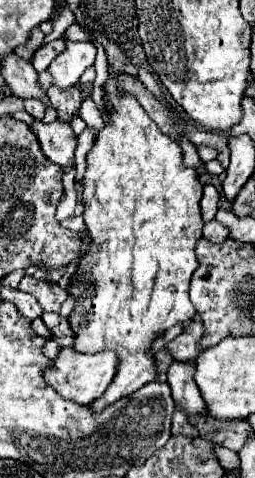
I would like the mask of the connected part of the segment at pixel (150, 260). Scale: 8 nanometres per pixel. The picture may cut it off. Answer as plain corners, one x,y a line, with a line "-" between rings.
95,35
95,39
99,43
103,43
105,51
107,51
107,59
109,59
109,79
105,81
105,93
109,95
111,99
111,125
105,125
105,129
101,129
97,133
97,141
93,145
93,149
87,153
87,171
85,171
85,189
83,189
83,199
87,201
87,207
85,207
85,225
89,229
89,235
91,235
91,243
89,243
89,249
79,257
79,265
77,265
77,273
73,275
71,283
69,283
69,295
75,299
75,309
71,311
71,315
67,317
69,319
69,325
73,327
73,333
75,333
75,343
73,343
73,351
77,353
101,353
101,351
115,351
117,355
117,373
113,377
113,383
111,387
99,397
95,399
91,407
93,413
101,413
105,407
109,407
111,403
115,403
117,399
125,397
125,395
131,395
133,391
141,389
145,383
151,383
155,377
157,377
157,369
155,369
155,359
153,359
153,353
151,353
151,345
155,339
159,339
161,335
165,335
167,329
171,329
173,325
177,323
183,323
187,319
193,319
195,317
195,307
193,303
189,301
189,281
191,281
191,275
195,273
195,269
199,267
197,263
197,255
195,255
195,245
197,241
201,239
201,231
203,231
203,219
201,219
201,209
199,209
199,201
201,201
201,195
203,195
203,187
201,187
201,181
199,181
199,175
195,173
195,169
189,169
183,165
183,151
179,147
177,141
169,139
167,135
163,135
159,131
159,127
149,119
149,115
143,111
143,107
137,103
135,97
119,97
117,95
117,83
115,83
115,77
119,73
129,73
129,75
137,75
137,69
135,65
129,63
129,59
123,55
123,51
107,41
105,37
101,35

